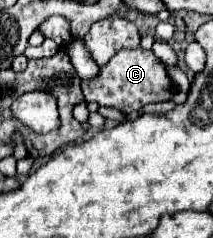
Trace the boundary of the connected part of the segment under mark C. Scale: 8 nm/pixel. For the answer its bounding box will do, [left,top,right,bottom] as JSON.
[82,47,176,113]

